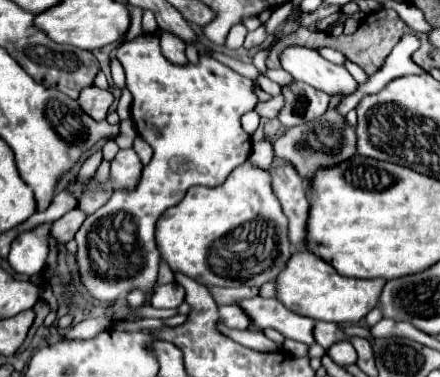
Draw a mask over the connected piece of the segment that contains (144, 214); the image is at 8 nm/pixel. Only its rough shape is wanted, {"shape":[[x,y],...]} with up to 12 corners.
{"shape":[[117,47],[153,159],[75,235],[81,285],[151,291],[155,223],[247,161],[253,81]]}

